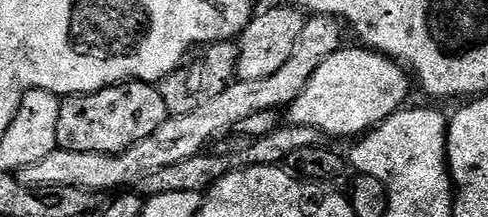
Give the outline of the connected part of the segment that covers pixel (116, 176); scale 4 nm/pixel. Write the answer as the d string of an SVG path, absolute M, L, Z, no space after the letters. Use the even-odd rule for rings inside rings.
M333 16L311 17L304 32L300 32L300 40L296 40L296 48L292 48L292 56L288 56L288 60L278 72L272 72L272 76L264 76L264 80L231 82L224 92L220 92L220 96L212 96L208 104L200 104L200 108L187 114L167 117L166 122L152 132L152 136L144 136L140 144L132 144L132 148L119 154L55 149L38 163L17 171L16 176L26 186L71 186L91 192L137 187L138 182L149 173L203 153L219 135L248 120L248 116L256 116L256 112L265 110L277 111L278 106L289 107L304 90L308 80L312 80L312 72L316 72L316 68L328 60L328 56L343 49L342 30L343 23Z

